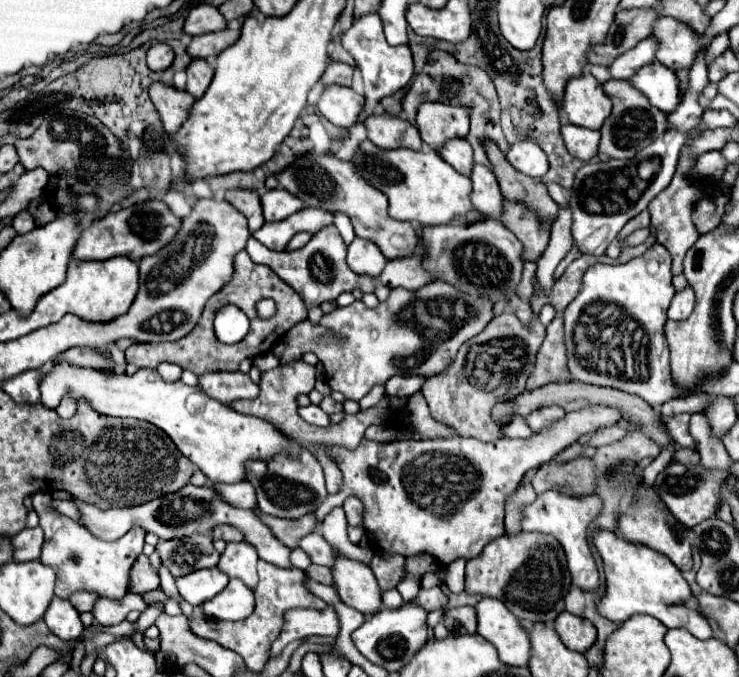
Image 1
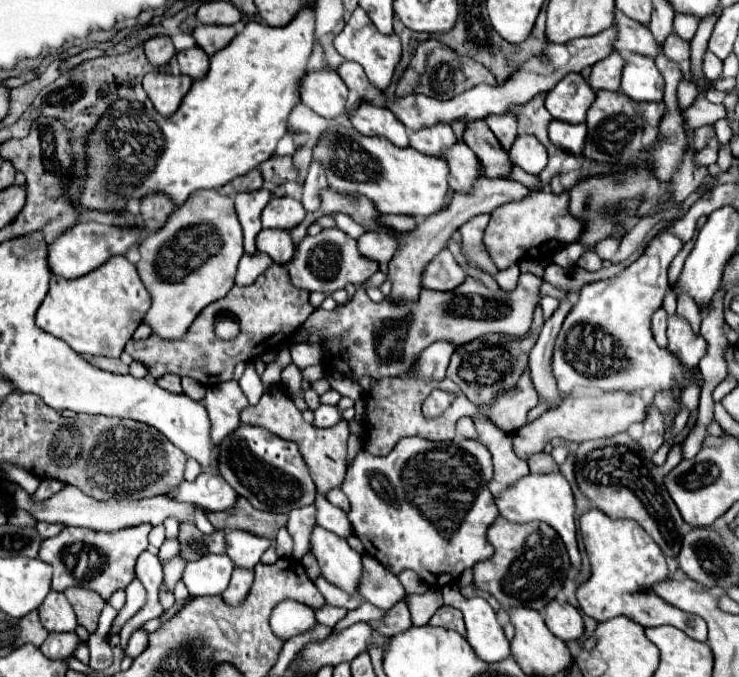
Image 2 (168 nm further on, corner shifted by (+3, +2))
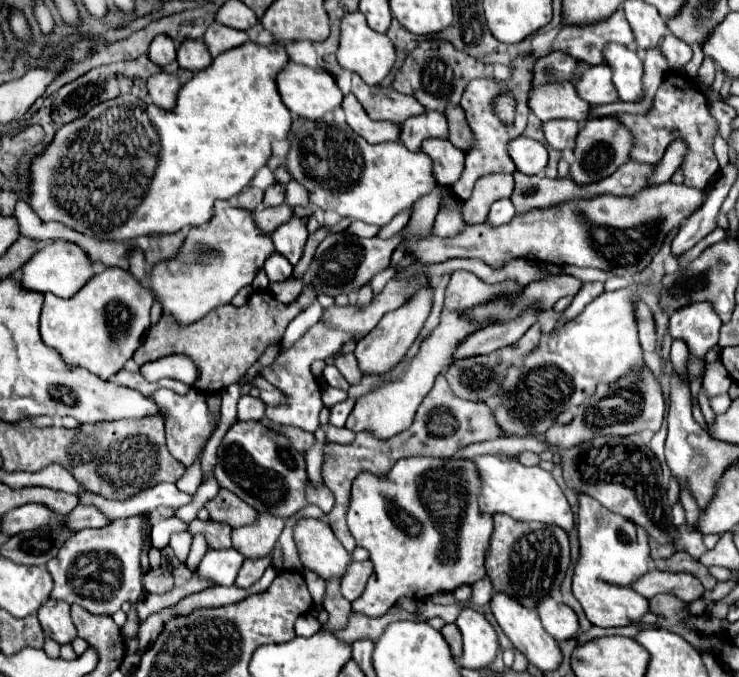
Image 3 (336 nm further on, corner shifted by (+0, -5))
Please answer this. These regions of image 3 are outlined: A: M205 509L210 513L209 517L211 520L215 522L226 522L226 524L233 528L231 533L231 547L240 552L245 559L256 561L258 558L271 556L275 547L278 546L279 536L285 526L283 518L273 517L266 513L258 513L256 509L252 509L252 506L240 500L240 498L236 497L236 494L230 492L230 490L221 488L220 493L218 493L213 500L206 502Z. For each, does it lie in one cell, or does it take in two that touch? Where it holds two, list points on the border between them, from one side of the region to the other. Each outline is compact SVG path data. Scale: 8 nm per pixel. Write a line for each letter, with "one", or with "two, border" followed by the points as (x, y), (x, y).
A: two, border (259, 513), (253, 523), (233, 528)

